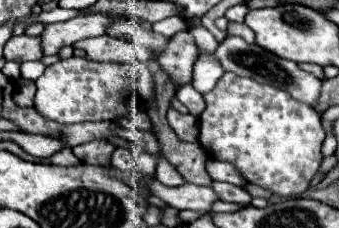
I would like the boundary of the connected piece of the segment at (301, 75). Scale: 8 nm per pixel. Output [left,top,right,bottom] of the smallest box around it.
[199,36,321,110]

